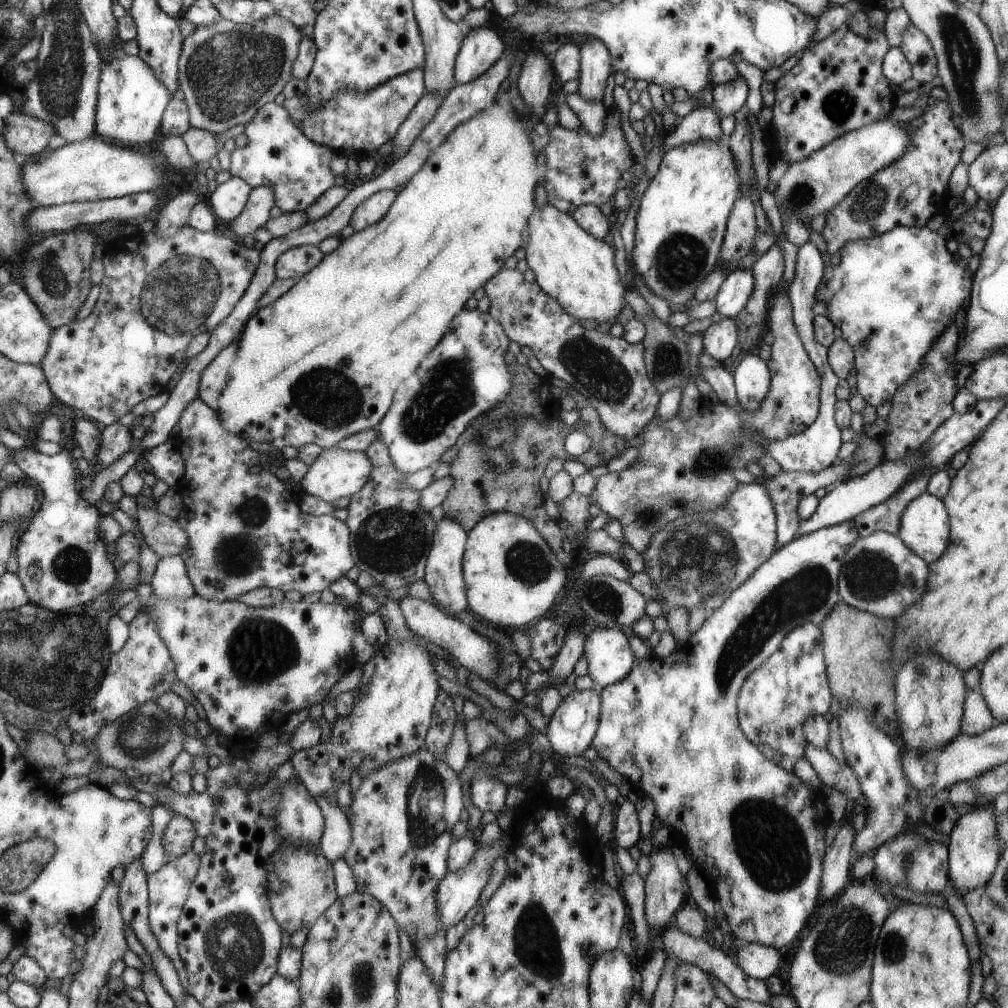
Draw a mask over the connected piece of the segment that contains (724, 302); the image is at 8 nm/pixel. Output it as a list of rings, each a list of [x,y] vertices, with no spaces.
[[[729,269],[714,300],[717,312],[725,317],[736,316],[746,306],[754,284],[753,272],[750,269]]]

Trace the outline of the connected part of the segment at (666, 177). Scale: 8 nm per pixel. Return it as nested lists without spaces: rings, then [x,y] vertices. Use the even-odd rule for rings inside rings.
[[[728,138],[720,142],[696,140],[684,146],[676,146],[665,152],[654,179],[649,182],[640,200],[636,216],[636,232],[632,263],[642,280],[658,297],[664,298],[670,308],[685,305],[694,298],[696,288],[704,278],[720,266],[722,246],[727,233],[728,217],[740,197],[740,177],[735,158],[728,148]]]

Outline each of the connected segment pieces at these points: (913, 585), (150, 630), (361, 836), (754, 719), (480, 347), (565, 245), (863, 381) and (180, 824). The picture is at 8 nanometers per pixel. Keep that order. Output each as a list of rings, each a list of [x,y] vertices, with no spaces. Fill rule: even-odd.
[[[878,531],[870,536],[860,537],[846,556],[842,558],[842,572],[839,574],[839,594],[848,606],[853,606],[862,612],[870,612],[878,618],[893,618],[899,620],[912,604],[920,601],[927,590],[928,574],[931,574],[930,565],[915,553],[900,538],[898,534]]]
[[[139,612],[129,623],[131,628],[128,644],[118,654],[114,653],[106,678],[95,692],[88,706],[69,716],[70,726],[84,738],[96,742],[98,734],[110,724],[124,718],[130,710],[148,701],[155,701],[171,690],[177,680],[176,664],[171,658],[167,643],[160,638],[154,622],[146,612]]]
[[[424,747],[410,756],[384,764],[372,774],[366,774],[361,781],[358,790],[351,794],[352,804],[347,818],[353,837],[343,859],[352,868],[359,890],[383,902],[391,911],[400,930],[404,930],[412,940],[413,953],[423,959],[424,966],[431,971],[436,986],[441,989],[448,952],[446,930],[442,928],[436,910],[436,893],[439,892],[440,881],[448,874],[450,832],[460,820],[460,812],[464,808],[460,776],[446,762],[436,760],[434,754]]]
[[[808,622],[792,630],[780,648],[760,668],[747,676],[747,681],[739,692],[739,725],[754,746],[768,745],[782,755],[802,758],[808,744],[804,736],[804,722],[810,716],[829,712],[830,687],[823,631],[818,625]]]
[[[464,308],[459,316],[416,374],[400,382],[390,412],[378,425],[379,438],[387,444],[395,468],[402,474],[439,462],[476,418],[502,404],[511,393],[513,379],[502,356],[510,343],[507,331],[489,312]]]
[[[548,202],[544,206],[540,205],[540,208],[536,208],[532,214],[528,221],[527,234],[528,236],[524,238],[525,259],[542,290],[551,294],[552,298],[556,298],[560,306],[578,320],[595,320],[600,328],[618,324],[616,316],[624,308],[624,296],[622,296],[624,286],[620,282],[620,272],[616,270],[614,264],[614,248],[610,244],[601,239],[596,240],[595,236],[588,234],[588,231],[572,218],[571,213],[560,212]]]
[[[926,225],[920,227],[905,227],[895,226],[894,230],[889,230],[887,233],[881,234],[879,237],[866,238],[866,240],[852,240],[848,244],[844,244],[844,248],[839,250],[841,253],[841,261],[838,266],[826,266],[824,268],[824,278],[822,283],[818,286],[815,299],[818,302],[826,302],[828,305],[828,318],[832,322],[836,322],[836,326],[844,331],[843,344],[851,348],[855,353],[854,368],[857,372],[857,392],[862,394],[862,398],[866,404],[872,404],[874,408],[878,408],[881,404],[886,402],[887,398],[891,399],[894,394],[899,390],[899,387],[908,382],[922,366],[924,366],[924,356],[928,350],[932,349],[932,344],[936,338],[940,338],[944,330],[950,325],[950,322],[955,321],[955,316],[962,306],[970,302],[970,294],[972,288],[972,280],[974,274],[964,266],[960,266],[958,258],[951,255],[946,249],[946,240],[943,235],[938,232],[929,230]]]
[[[172,815],[162,834],[162,846],[170,858],[178,858],[192,849],[192,842],[197,837],[192,820],[185,816]]]

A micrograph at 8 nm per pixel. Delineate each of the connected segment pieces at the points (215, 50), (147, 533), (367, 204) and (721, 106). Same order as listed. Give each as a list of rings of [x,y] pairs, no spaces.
[[[278,14],[253,22],[252,26],[236,24],[222,18],[206,26],[196,26],[194,32],[184,39],[178,61],[179,88],[188,103],[191,126],[217,135],[236,124],[246,125],[254,120],[255,114],[264,105],[274,103],[274,98],[290,80],[290,68],[299,57],[299,44],[302,41],[303,32],[300,28]]]
[[[138,505],[137,514],[146,545],[160,558],[180,555],[188,548],[188,534],[176,520],[144,505]]]
[[[380,190],[358,205],[350,219],[355,232],[380,222],[394,202],[397,193],[394,190]]]
[[[738,75],[738,78],[734,78],[734,82],[714,86],[712,104],[718,110],[720,120],[734,116],[740,110],[745,110],[747,94],[748,81],[740,75]]]

